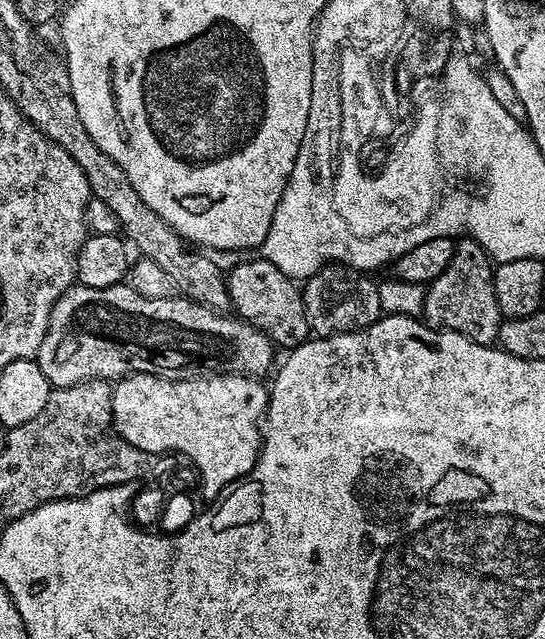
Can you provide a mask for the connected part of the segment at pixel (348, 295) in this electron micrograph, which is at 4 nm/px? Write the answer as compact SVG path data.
M326 263L319 272L308 277L301 289L301 298L307 311L310 334L334 337L374 325L383 312L379 301L379 284L371 278L368 272L332 263Z

